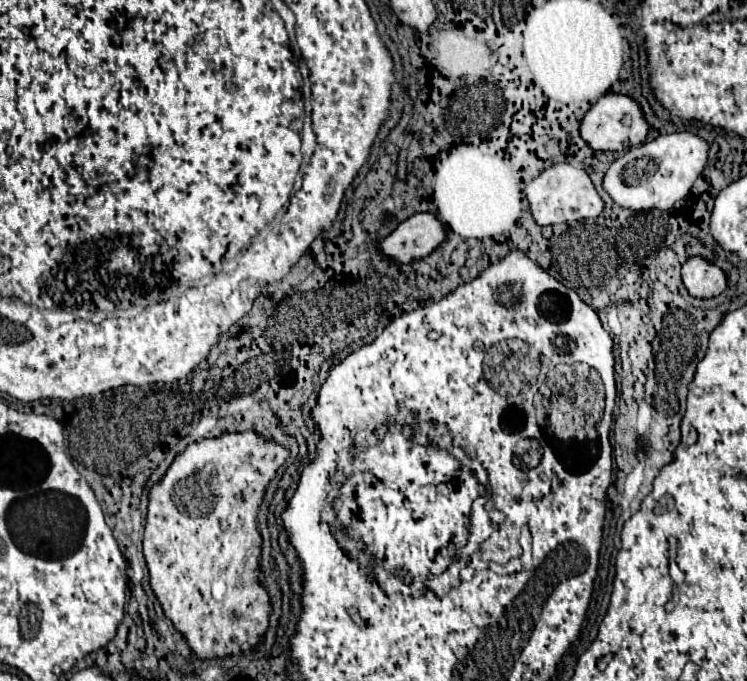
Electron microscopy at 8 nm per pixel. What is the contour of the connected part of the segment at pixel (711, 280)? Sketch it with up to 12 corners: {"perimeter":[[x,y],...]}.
{"perimeter":[[694,255],[682,265],[682,281],[694,297],[716,297],[726,273]]}

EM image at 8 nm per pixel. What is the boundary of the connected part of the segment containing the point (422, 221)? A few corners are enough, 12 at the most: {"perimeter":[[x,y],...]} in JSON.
{"perimeter":[[416,213],[378,247],[394,263],[428,257],[446,241],[432,213]]}

